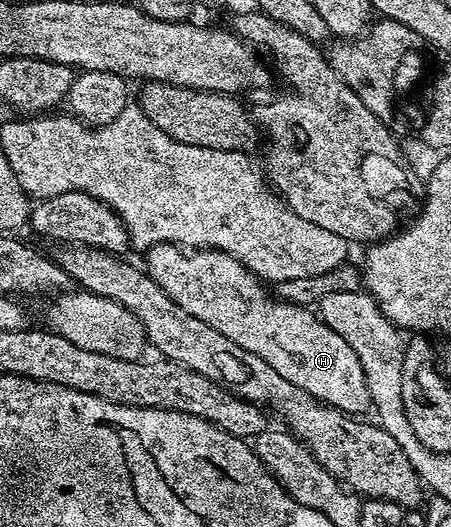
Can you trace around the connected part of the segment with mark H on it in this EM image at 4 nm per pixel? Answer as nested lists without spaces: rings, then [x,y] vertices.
[[[157,243],[145,255],[146,274],[152,276],[180,309],[192,313],[192,317],[200,317],[204,325],[212,325],[228,341],[236,341],[240,349],[264,357],[280,377],[292,381],[292,385],[300,385],[304,393],[312,393],[321,403],[355,417],[361,416],[361,411],[371,410],[370,390],[360,357],[309,306],[287,303],[271,292],[270,296],[266,292],[267,284],[226,251]]]

